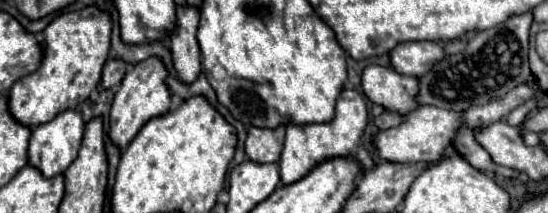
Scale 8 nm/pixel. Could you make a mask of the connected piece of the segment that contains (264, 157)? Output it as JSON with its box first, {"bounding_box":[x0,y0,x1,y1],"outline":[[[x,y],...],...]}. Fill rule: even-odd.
{"bounding_box":[245,125,285,163],"outline":[[[285,125],[277,129],[251,127],[245,141],[245,151],[257,163],[277,163],[281,157],[283,141],[285,141]]]}

